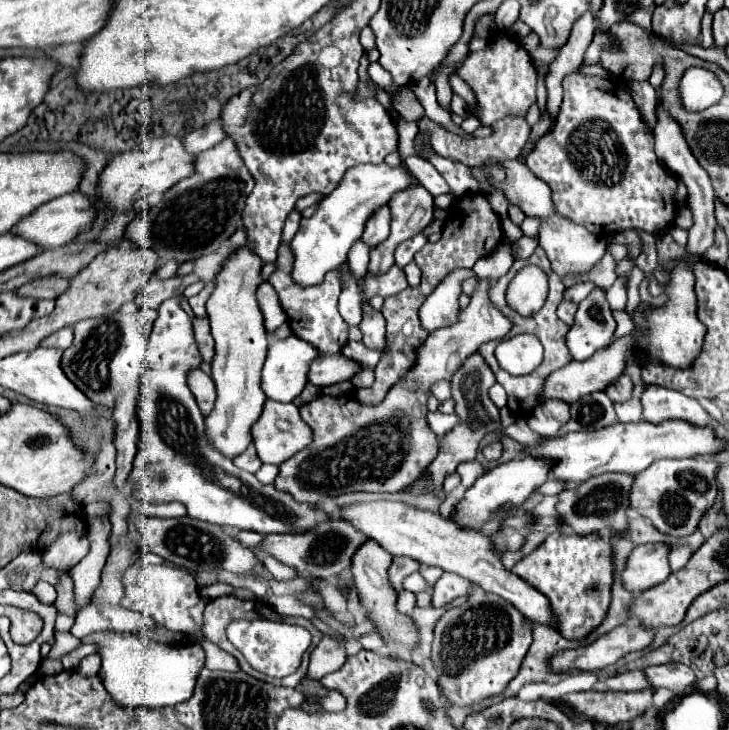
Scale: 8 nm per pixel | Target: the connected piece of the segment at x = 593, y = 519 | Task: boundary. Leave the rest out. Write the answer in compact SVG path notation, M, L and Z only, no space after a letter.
M603 474L595 476L575 488L567 488L557 496L557 512L561 518L561 526L575 534L591 534L609 526L613 532L627 528L625 508L629 506L629 490L635 476L627 474Z

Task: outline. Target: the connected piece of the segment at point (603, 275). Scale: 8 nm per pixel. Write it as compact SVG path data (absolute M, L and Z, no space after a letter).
M607 252L607 254L601 258L599 266L593 266L593 268L591 268L589 272L585 272L585 274L575 274L575 276L565 276L565 278L569 278L569 280L563 280L565 288L571 288L571 286L581 284L581 282L595 282L597 286L609 290L611 284L617 280L615 260L613 260L613 256Z

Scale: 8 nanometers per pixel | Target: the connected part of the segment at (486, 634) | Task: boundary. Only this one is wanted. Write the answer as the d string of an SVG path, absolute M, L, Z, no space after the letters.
M475 588L467 602L447 610L435 626L433 664L437 684L451 704L471 706L483 698L501 694L511 678L517 676L523 656L531 646L531 628L523 614L507 600Z

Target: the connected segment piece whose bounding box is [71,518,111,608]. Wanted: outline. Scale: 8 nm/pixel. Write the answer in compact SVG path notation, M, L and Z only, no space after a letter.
M95 518L89 524L89 552L87 556L71 568L71 578L75 582L73 598L77 608L83 608L91 602L91 596L101 580L101 570L109 556L109 536L111 522L109 518Z

